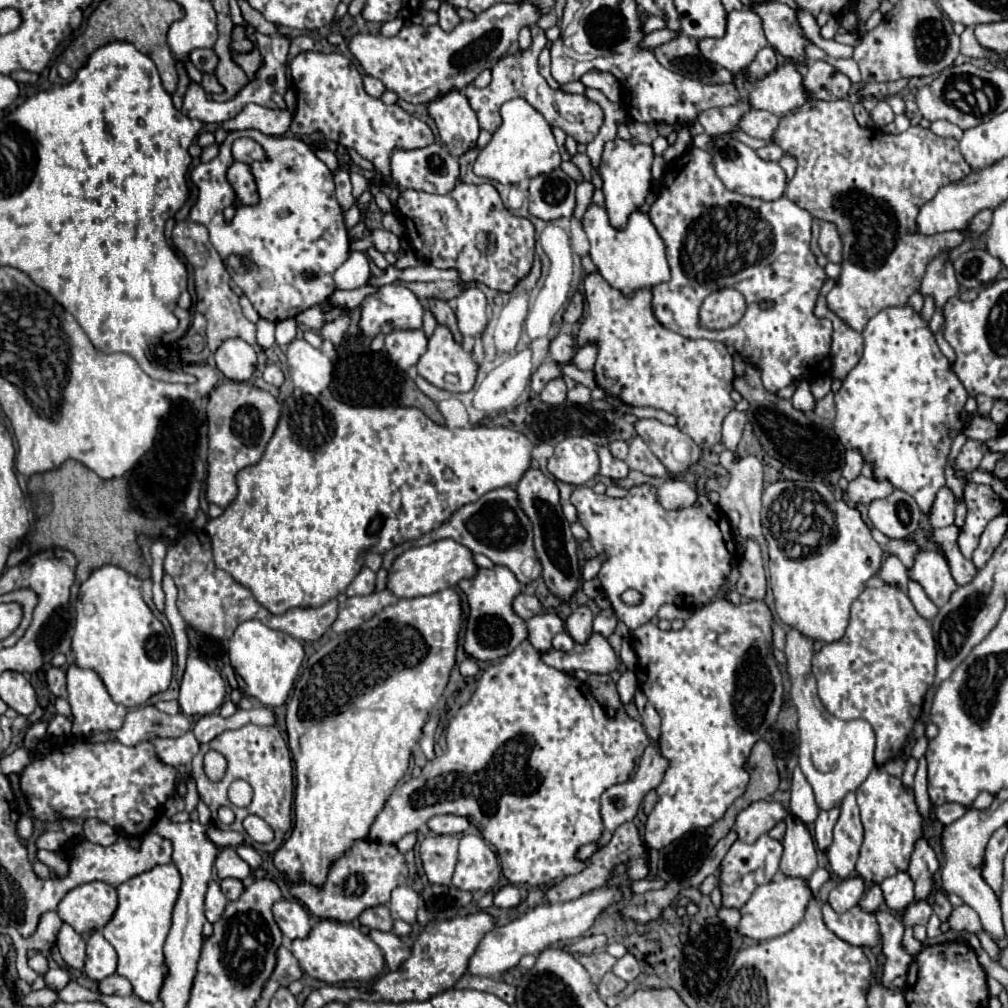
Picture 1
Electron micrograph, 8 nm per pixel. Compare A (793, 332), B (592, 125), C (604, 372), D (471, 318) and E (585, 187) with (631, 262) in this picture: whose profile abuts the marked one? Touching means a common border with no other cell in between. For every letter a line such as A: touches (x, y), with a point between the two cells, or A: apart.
A: touches (664, 249)
B: apart
C: touches (618, 288)
D: apart
E: touches (585, 209)

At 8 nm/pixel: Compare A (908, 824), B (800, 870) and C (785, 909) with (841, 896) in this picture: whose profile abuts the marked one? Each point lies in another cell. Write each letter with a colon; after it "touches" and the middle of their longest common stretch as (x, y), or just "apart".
A: touches (861, 878)
B: apart
C: apart

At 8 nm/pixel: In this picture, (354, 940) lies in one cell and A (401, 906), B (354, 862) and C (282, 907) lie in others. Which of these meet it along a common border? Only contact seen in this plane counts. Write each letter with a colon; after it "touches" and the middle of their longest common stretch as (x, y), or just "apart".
A: apart
B: touches (337, 920)
C: touches (304, 936)

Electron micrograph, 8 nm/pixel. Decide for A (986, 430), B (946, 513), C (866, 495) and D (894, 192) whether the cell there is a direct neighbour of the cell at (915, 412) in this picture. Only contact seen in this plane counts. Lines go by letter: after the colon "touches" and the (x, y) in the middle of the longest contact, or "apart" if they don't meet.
A: touches (967, 423)
B: touches (933, 500)
C: touches (885, 478)
D: touches (879, 312)

